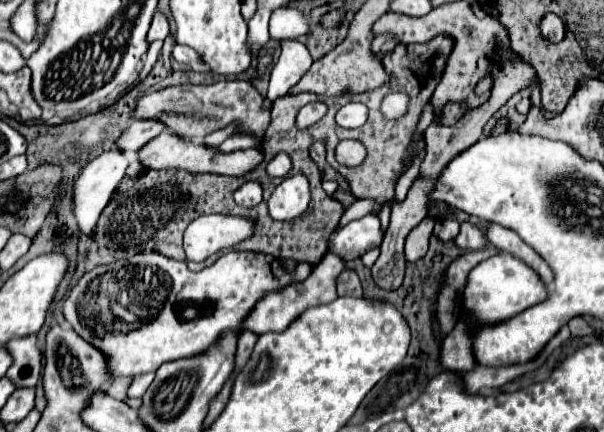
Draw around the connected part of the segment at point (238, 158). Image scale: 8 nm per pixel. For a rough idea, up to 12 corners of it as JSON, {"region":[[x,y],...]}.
{"region":[[161,132],[141,150],[145,168],[243,176],[263,154]]}

